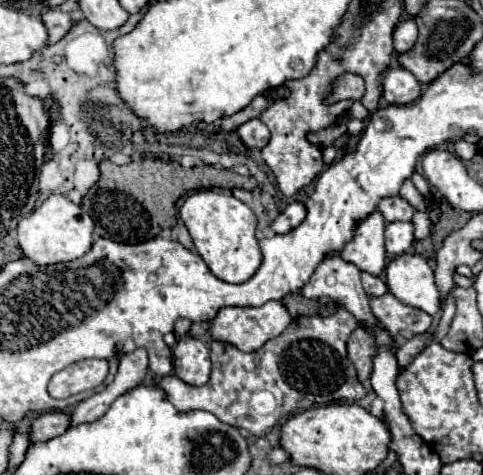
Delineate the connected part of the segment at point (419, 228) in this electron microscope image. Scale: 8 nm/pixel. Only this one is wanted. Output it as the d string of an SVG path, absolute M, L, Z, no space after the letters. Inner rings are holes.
M416 211L412 217L412 225L414 225L414 237L416 239L424 239L430 233L430 215L428 211Z

